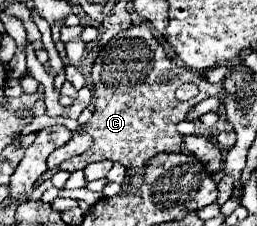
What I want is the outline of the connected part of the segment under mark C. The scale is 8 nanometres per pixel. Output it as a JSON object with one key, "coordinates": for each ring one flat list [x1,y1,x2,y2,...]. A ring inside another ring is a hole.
{"coordinates":[[139,23,133,25,129,29,119,31,113,39,109,39,103,49,99,51,93,69,91,69,91,79,93,79,93,103,95,103,95,111,93,117,89,119,89,123,85,123,81,127,81,131,87,131,93,137,93,145,89,151,85,151,83,155,77,155,75,159,63,161,59,165,59,169,65,171,77,171,77,169,85,169,85,165,93,163,93,161,101,161,101,159,109,159,113,163,121,163,127,169,131,169,131,187,139,189,143,183,143,171,149,163,149,159,153,159,157,153,171,153,171,143,183,143,179,131,177,131,177,123,185,121,189,111,193,109,199,101,211,97,211,95,221,95,223,93,223,85,221,83,209,83,207,77,201,73,187,67,175,67,165,51,163,45,153,37,149,23],[193,81,199,85,199,93,195,99,181,102,175,99,175,89,181,83]]}

